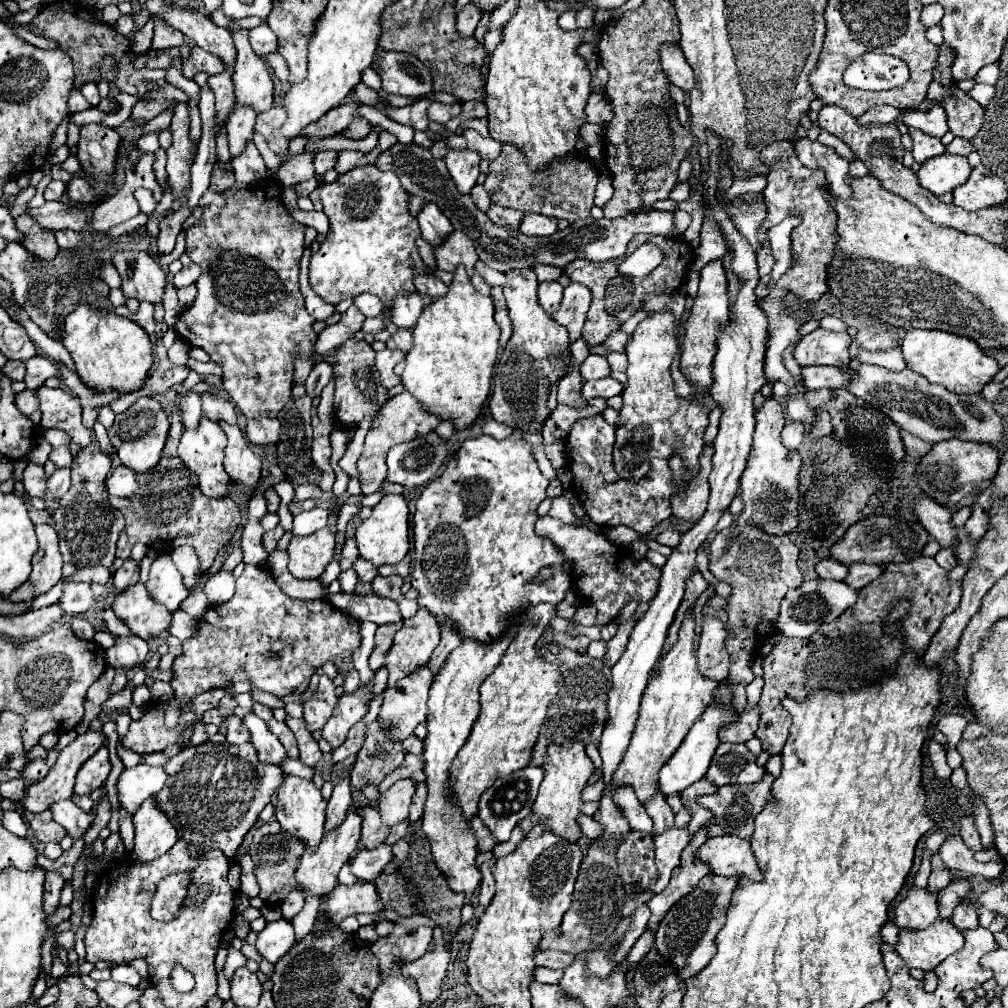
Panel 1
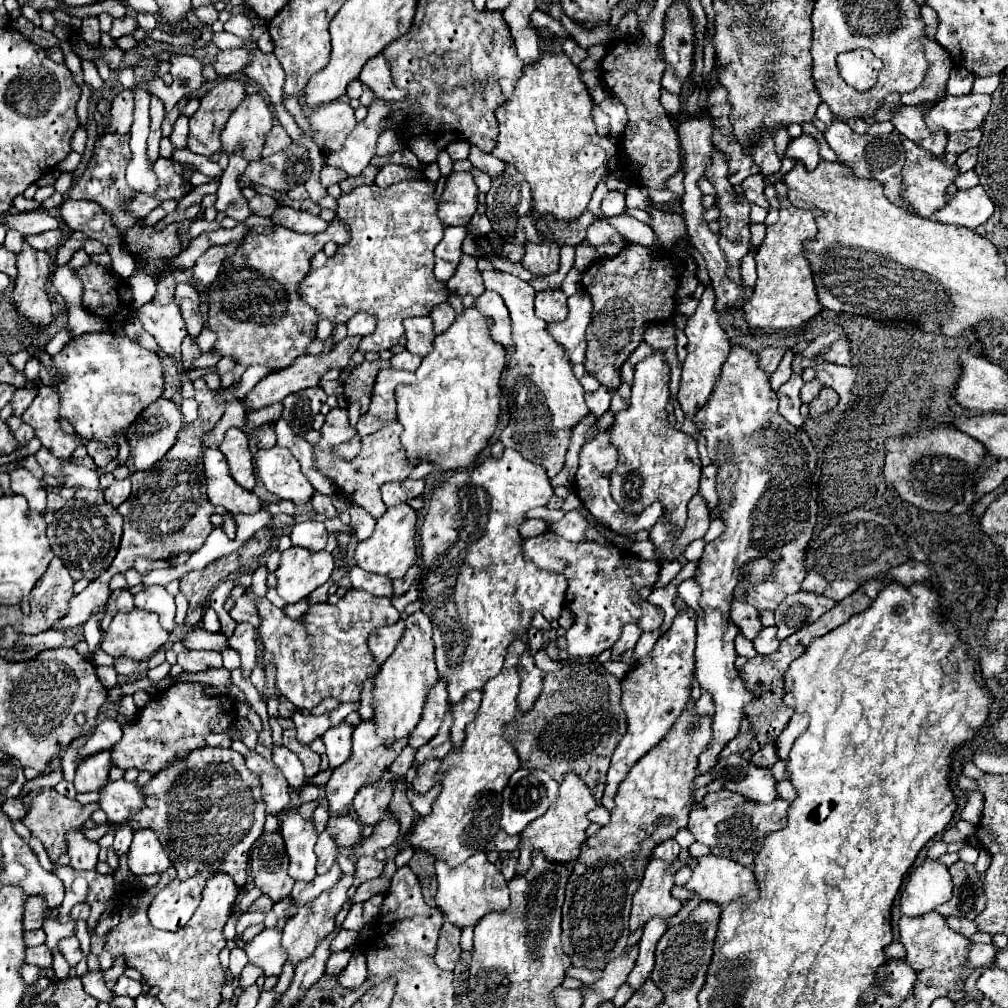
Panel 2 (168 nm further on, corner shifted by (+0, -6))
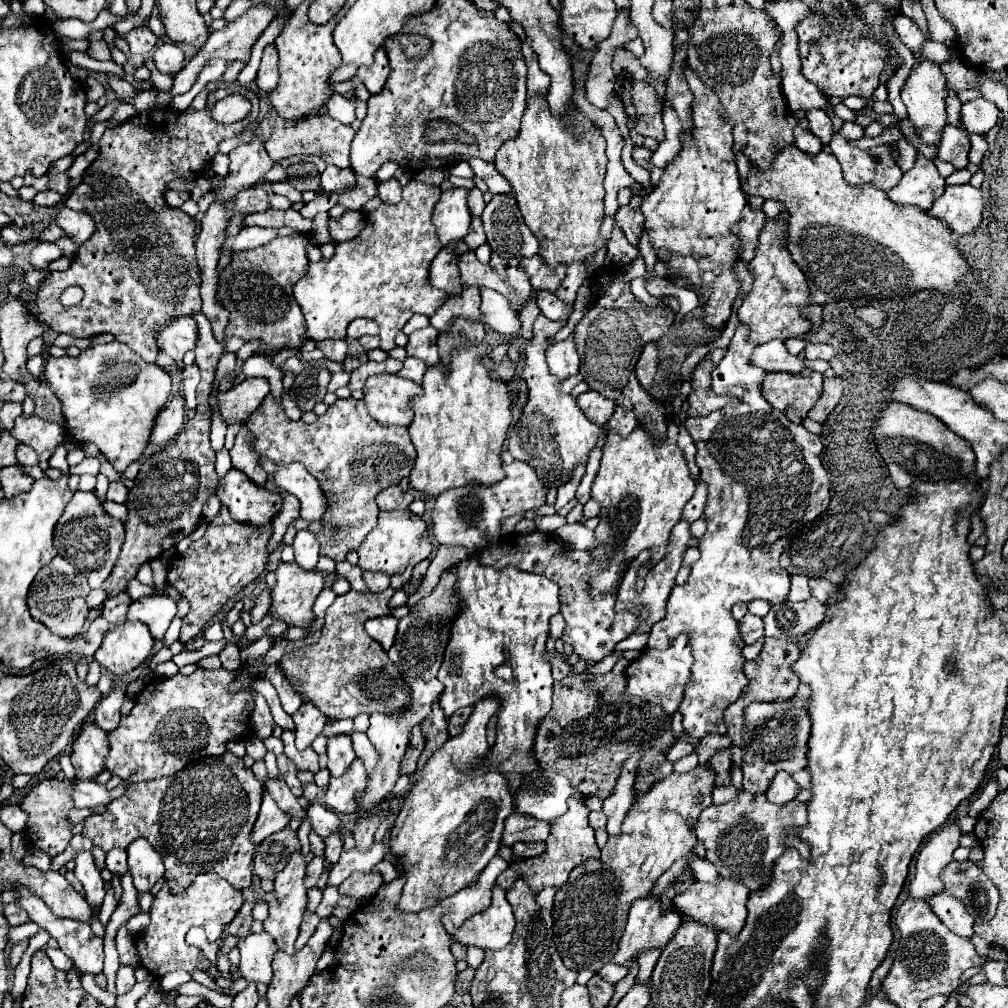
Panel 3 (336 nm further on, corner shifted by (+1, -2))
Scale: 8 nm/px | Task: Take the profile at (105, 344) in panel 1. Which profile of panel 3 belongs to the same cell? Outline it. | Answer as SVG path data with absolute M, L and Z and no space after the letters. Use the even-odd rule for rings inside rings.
M111 340L105 344L93 344L77 358L49 358L45 364L45 380L55 396L61 400L65 416L65 434L79 444L91 442L121 474L131 462L139 460L151 440L151 428L159 408L171 396L171 378L157 366L147 364L127 344ZM119 364L137 364L139 376L133 384L119 384Z

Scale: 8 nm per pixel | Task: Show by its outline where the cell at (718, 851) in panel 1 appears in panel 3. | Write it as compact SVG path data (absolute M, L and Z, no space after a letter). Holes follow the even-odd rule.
M719 878L717 884L705 884L705 882L695 882L693 888L689 888L683 894L677 894L673 898L675 910L679 910L683 916L687 916L693 922L701 922L705 926L715 928L717 932L729 932L731 936L737 936L743 930L745 918L747 918L747 886L737 884L727 878Z

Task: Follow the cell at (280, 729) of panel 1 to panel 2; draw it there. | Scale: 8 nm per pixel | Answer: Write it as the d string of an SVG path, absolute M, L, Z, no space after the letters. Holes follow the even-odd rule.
M274 746L274 750L272 750L272 762L282 770L284 778L288 780L288 784L292 788L300 788L304 784L306 776L304 776L300 758L292 750L288 750L284 746Z

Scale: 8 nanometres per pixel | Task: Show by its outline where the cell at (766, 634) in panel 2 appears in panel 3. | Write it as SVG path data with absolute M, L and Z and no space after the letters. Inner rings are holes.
M747 612L741 620L739 620L739 632L745 644L753 644L763 636L763 620L759 616L753 616L751 612Z

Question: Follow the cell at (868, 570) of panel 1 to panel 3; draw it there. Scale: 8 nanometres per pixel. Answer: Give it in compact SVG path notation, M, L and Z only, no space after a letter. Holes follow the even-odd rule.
M809 578L809 590L811 590L811 596L817 598L819 602L827 602L827 598L835 592L835 586L829 582L829 580L823 580L823 578Z

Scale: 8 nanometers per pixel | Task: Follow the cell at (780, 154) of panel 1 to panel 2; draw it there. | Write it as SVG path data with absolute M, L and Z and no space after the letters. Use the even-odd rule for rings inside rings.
M783 180L775 184L780 201L779 218L776 224L766 226L766 236L756 252L758 280L752 298L744 304L744 318L752 328L798 328L822 310L816 296L812 268L804 256L806 240L814 240L818 226L816 218L824 216L820 210L802 210L787 200L787 187Z

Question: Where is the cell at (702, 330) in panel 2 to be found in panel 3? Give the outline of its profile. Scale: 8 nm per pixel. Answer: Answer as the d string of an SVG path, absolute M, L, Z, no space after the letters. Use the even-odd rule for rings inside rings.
M723 348L711 350L695 368L693 378L691 378L691 394L687 398L689 402L689 416L707 416L713 410L723 408L729 402L728 396L719 396L711 388L711 370L719 360L725 356Z

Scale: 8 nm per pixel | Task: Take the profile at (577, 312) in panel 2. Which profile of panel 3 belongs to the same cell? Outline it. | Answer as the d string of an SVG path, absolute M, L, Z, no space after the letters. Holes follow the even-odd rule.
M569 336L563 342L551 344L547 348L547 364L551 374L557 376L561 382L579 372L579 354L573 342L573 336Z

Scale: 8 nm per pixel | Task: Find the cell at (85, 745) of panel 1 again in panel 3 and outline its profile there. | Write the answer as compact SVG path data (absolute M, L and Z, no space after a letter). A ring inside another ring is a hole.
M111 690L107 696L103 696L103 700L99 702L99 706L95 708L95 722L105 730L111 732L117 728L119 724L119 708L123 704L125 692L123 690Z

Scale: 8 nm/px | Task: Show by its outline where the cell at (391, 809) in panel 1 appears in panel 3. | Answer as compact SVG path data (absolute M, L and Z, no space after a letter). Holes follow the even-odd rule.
M375 842L371 846L371 850L367 850L367 852L357 852L355 848L349 852L343 852L339 862L329 872L327 886L339 886L355 872L359 872L359 874L371 872L373 866L385 858L385 852L387 850L385 850L383 842Z

